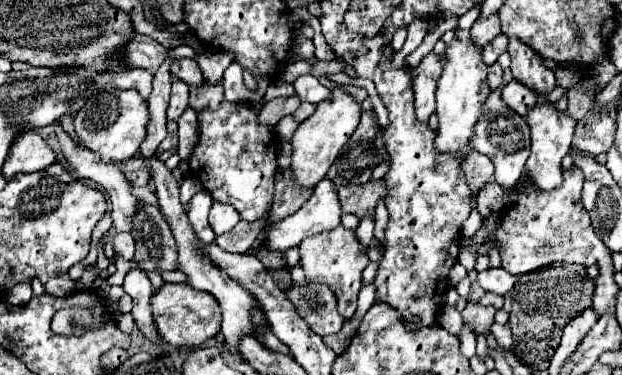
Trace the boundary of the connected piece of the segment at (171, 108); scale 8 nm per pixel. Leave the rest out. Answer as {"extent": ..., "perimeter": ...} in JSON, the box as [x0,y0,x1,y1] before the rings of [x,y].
{"extent":[168,81,188,121],"perimeter":[[[174,81],[172,83],[172,95],[170,95],[170,105],[168,105],[168,119],[178,121],[178,117],[184,113],[188,107],[188,85]]]}

